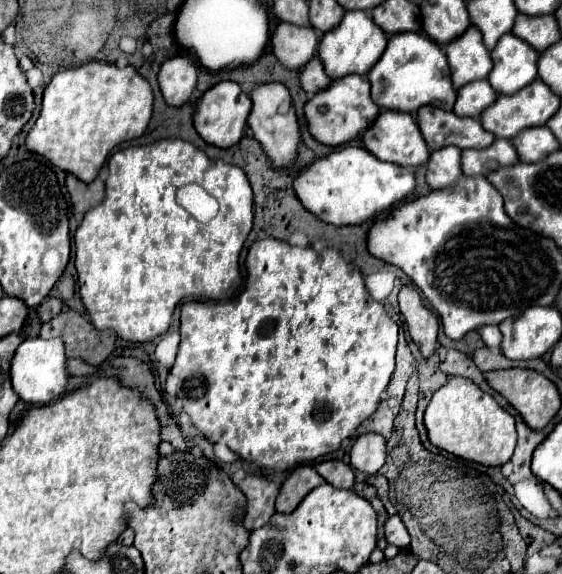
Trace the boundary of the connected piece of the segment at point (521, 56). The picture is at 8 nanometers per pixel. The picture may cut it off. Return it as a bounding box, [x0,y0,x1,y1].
[491,33,537,95]

